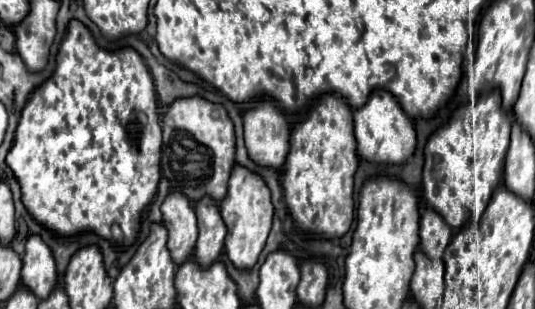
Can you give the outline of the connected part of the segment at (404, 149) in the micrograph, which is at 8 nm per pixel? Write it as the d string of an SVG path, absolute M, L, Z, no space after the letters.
M376 88L362 108L354 110L354 134L358 142L358 156L370 162L406 162L416 146L416 132L410 116L402 110L398 100L382 88Z

